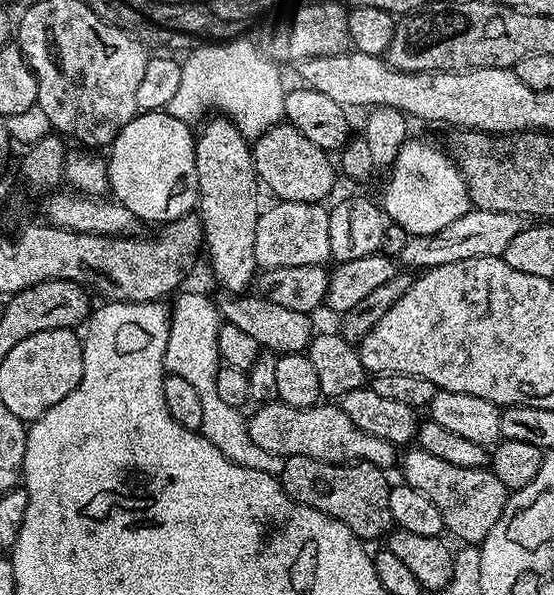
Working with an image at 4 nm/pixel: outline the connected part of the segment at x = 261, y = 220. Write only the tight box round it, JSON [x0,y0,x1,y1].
[256,202,331,270]

